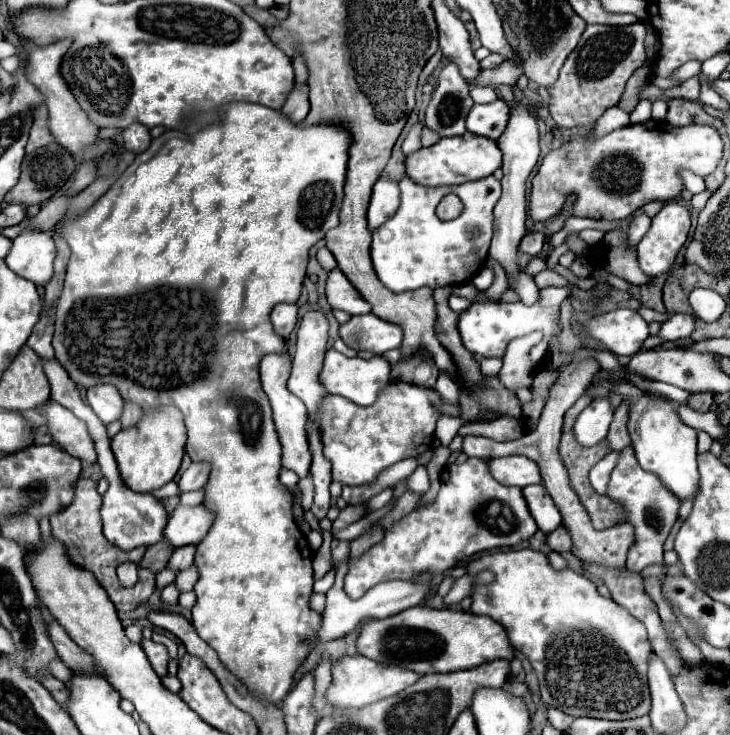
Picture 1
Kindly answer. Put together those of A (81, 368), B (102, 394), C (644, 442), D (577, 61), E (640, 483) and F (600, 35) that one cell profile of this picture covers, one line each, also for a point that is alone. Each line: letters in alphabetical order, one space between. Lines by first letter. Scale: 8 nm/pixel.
A
B
C
D F
E

